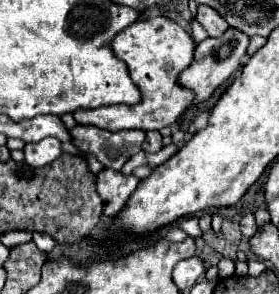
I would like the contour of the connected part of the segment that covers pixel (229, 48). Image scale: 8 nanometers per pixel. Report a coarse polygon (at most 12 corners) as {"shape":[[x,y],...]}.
{"shape":[[233,27],[197,43],[179,83],[195,103],[241,69],[249,35]]}

